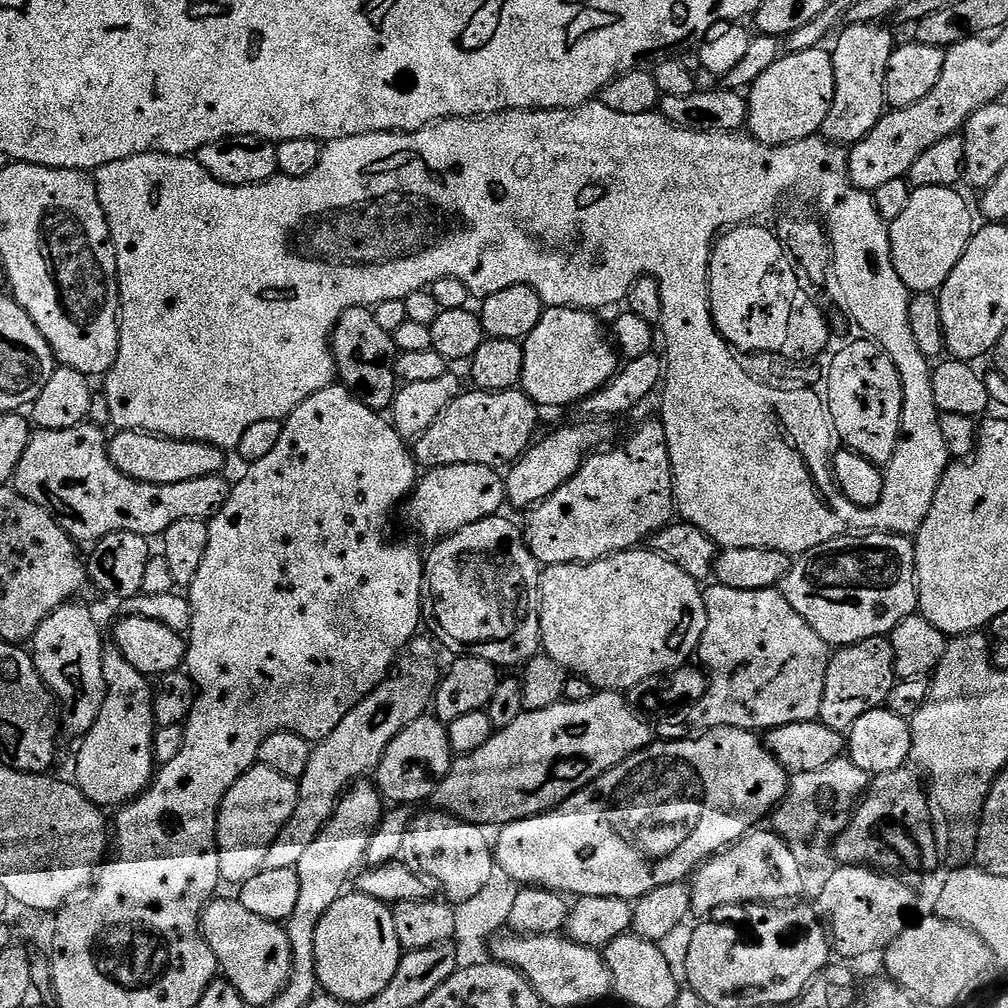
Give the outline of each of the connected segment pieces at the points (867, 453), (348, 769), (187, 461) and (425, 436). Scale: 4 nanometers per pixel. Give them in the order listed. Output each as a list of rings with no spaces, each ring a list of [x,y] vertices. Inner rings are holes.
[[[867,338],[859,339],[835,354],[828,370],[826,403],[833,431],[846,443],[843,445],[877,466],[886,466],[900,441],[901,378],[882,347]]]
[[[413,639],[407,649],[406,656],[409,656],[409,660],[404,665],[402,665],[403,663],[399,665],[400,673],[398,673],[398,668],[395,674],[389,675],[388,679],[383,684],[379,684],[362,703],[354,706],[354,710],[350,710],[350,714],[346,714],[346,718],[342,718],[342,722],[338,722],[338,726],[334,726],[334,730],[325,740],[319,741],[313,747],[310,754],[310,766],[306,766],[306,774],[302,774],[302,778],[298,782],[300,786],[298,806],[294,810],[290,822],[286,822],[286,826],[282,826],[278,838],[274,838],[270,850],[266,850],[263,868],[266,870],[295,868],[302,859],[302,854],[306,854],[306,850],[310,850],[310,842],[314,842],[318,838],[318,834],[330,822],[341,796],[348,791],[351,785],[363,781],[367,777],[364,776],[367,772],[369,775],[380,765],[382,754],[386,754],[386,746],[390,746],[390,742],[394,742],[397,734],[410,721],[416,720],[429,711],[430,701],[435,697],[436,688],[440,685],[442,668],[436,665],[437,645],[431,639],[428,639],[429,641],[420,639]]]
[[[148,432],[115,433],[116,437],[108,440],[108,453],[130,478],[143,484],[173,484],[174,482],[190,482],[190,478],[206,478],[223,473],[225,449],[215,448],[193,440],[171,440],[165,436],[152,436]]]
[[[522,390],[505,392],[461,391],[460,397],[414,441],[414,455],[421,469],[431,470],[451,464],[481,464],[497,470],[516,463],[537,439],[541,409]]]

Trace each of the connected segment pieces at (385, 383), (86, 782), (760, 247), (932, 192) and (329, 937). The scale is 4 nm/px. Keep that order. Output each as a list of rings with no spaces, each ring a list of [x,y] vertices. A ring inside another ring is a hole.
[[[371,307],[346,310],[332,331],[332,356],[336,360],[339,383],[349,388],[357,400],[375,412],[383,413],[384,408],[391,409],[395,405],[398,391],[397,355],[392,333],[378,327]]]
[[[114,646],[104,649],[102,658],[102,674],[104,675],[104,701],[102,710],[94,722],[94,726],[79,741],[80,749],[76,752],[76,787],[86,794],[86,798],[101,810],[119,809],[121,806],[131,804],[145,788],[152,783],[152,777],[158,765],[154,758],[154,734],[158,727],[152,713],[153,685],[149,677],[144,676]]]
[[[737,225],[723,233],[713,247],[708,282],[712,317],[724,340],[743,353],[778,354],[784,350],[789,337],[790,316],[796,304],[792,296],[801,295],[802,288],[795,263],[779,237],[772,230],[768,231],[758,225]]]
[[[955,187],[917,188],[906,205],[906,211],[891,221],[888,233],[894,270],[898,270],[898,278],[902,278],[913,294],[939,293],[946,278],[950,278],[950,270],[954,270],[962,254],[966,254],[974,223],[967,202],[956,191]]]
[[[341,896],[334,906],[330,906],[330,910],[326,910],[322,922],[318,922],[318,934],[314,934],[319,987],[327,995],[345,1000],[349,1006],[358,1006],[370,998],[380,996],[382,990],[390,986],[400,965],[401,955],[391,907],[369,896]]]

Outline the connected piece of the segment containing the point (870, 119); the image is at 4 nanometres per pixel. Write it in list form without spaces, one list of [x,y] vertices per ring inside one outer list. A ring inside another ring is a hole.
[[[879,23],[848,24],[835,37],[836,48],[833,47],[831,53],[836,89],[830,114],[822,129],[823,139],[841,146],[857,144],[886,115],[886,70],[890,66],[894,41],[882,27]]]

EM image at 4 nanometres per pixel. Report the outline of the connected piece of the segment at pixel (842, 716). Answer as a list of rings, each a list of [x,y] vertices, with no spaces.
[[[879,636],[833,651],[826,670],[824,701],[820,707],[819,721],[832,730],[847,733],[854,722],[862,718],[862,714],[887,705],[888,695],[897,679],[891,639]]]

